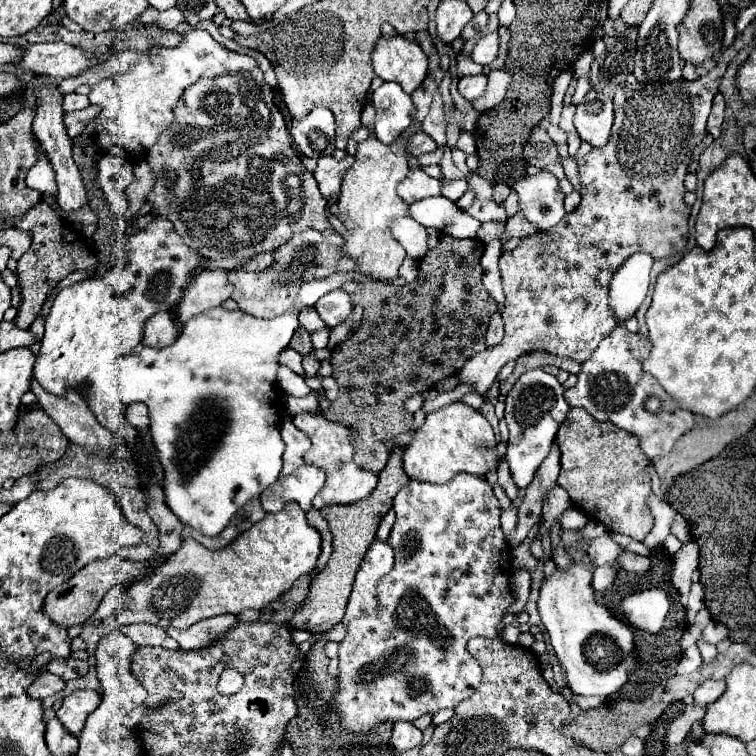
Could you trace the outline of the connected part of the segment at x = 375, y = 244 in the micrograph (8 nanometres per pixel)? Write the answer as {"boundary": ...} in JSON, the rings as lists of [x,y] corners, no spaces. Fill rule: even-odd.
{"boundary":[[[367,138],[357,146],[357,162],[347,172],[341,184],[339,208],[341,216],[353,222],[353,226],[345,228],[345,244],[341,246],[343,254],[355,260],[355,270],[371,276],[377,282],[391,282],[399,276],[399,266],[405,258],[403,248],[389,234],[389,222],[395,216],[409,216],[409,206],[397,194],[397,184],[407,176],[407,150],[405,140],[395,140],[395,144],[385,146],[379,144],[377,138]]]}

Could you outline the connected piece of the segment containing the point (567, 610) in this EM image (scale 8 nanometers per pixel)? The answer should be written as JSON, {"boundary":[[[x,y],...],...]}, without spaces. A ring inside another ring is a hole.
{"boundary":[[[571,562],[569,568],[561,570],[555,568],[551,576],[547,576],[541,582],[539,588],[539,600],[537,600],[537,610],[541,616],[541,622],[549,634],[549,642],[565,668],[565,678],[573,694],[581,696],[613,696],[623,688],[623,684],[629,680],[629,674],[635,670],[639,656],[635,654],[635,642],[633,642],[633,632],[629,624],[619,620],[605,604],[595,600],[595,588],[591,586],[593,574],[595,574],[597,564],[579,564]],[[601,634],[607,636],[615,642],[615,646],[621,650],[623,660],[609,668],[609,670],[597,670],[593,664],[587,662],[585,658],[585,640]]]}

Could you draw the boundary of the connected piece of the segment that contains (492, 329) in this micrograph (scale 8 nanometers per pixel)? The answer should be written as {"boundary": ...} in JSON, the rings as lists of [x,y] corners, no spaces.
{"boundary":[[[495,312],[489,320],[489,330],[487,330],[487,346],[497,346],[503,340],[503,320],[501,314]]]}

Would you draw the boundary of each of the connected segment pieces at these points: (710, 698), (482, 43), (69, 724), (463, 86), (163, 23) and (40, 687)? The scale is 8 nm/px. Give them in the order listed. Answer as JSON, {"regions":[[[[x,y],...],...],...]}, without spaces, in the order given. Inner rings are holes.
{"regions":[[[[707,680],[695,690],[693,698],[695,698],[695,704],[707,706],[715,702],[723,692],[725,692],[725,680]]],[[[487,34],[483,38],[479,38],[479,42],[475,44],[473,48],[473,62],[481,64],[481,66],[487,66],[491,64],[495,58],[497,58],[497,50],[499,50],[499,40],[497,40],[497,34]]],[[[75,690],[63,698],[61,708],[57,710],[57,718],[67,728],[67,732],[79,736],[87,716],[99,706],[99,700],[101,696],[95,690]]],[[[485,74],[459,78],[459,94],[469,102],[481,98],[485,94],[485,90],[487,90],[487,76]]],[[[169,8],[169,10],[159,12],[155,26],[159,26],[161,30],[175,30],[181,22],[183,22],[183,14],[177,8]]],[[[45,672],[43,676],[37,676],[37,678],[33,680],[33,684],[27,688],[27,694],[29,694],[31,698],[43,700],[43,698],[47,698],[47,696],[53,696],[53,694],[55,694],[57,690],[61,690],[63,686],[65,686],[65,682],[63,682],[59,676]]]]}

